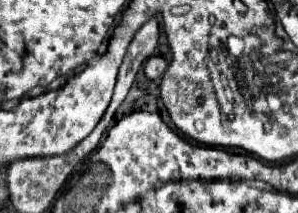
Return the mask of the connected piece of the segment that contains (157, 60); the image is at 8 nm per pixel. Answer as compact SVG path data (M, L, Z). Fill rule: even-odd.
M153 55L145 63L145 77L147 79L159 79L165 73L165 69L167 69L165 59L161 55Z

